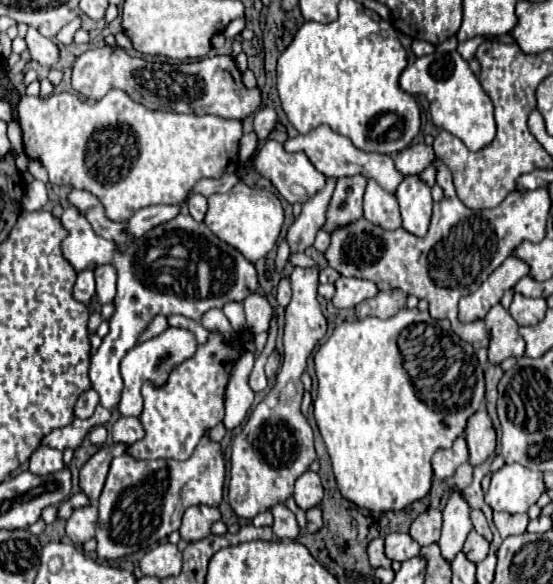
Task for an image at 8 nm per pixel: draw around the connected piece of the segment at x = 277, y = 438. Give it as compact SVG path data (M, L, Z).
M294 267L292 275L292 299L284 309L284 363L278 373L276 385L256 405L248 417L242 433L232 443L232 469L228 485L228 501L238 517L252 519L262 511L268 511L276 503L284 503L292 495L294 481L308 471L316 459L314 437L308 421L300 413L304 387L300 375L306 371L306 361L316 343L326 333L326 319L316 299L318 269Z

